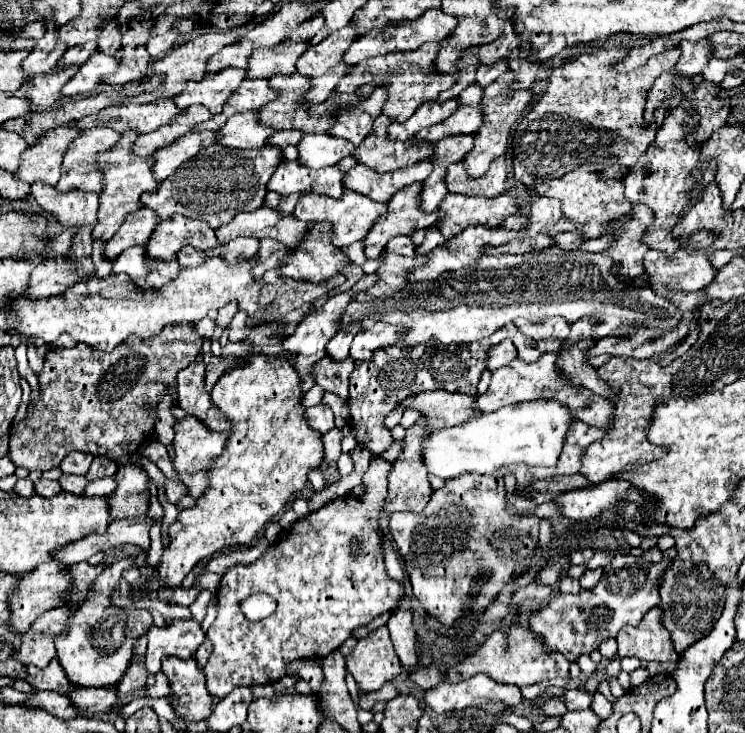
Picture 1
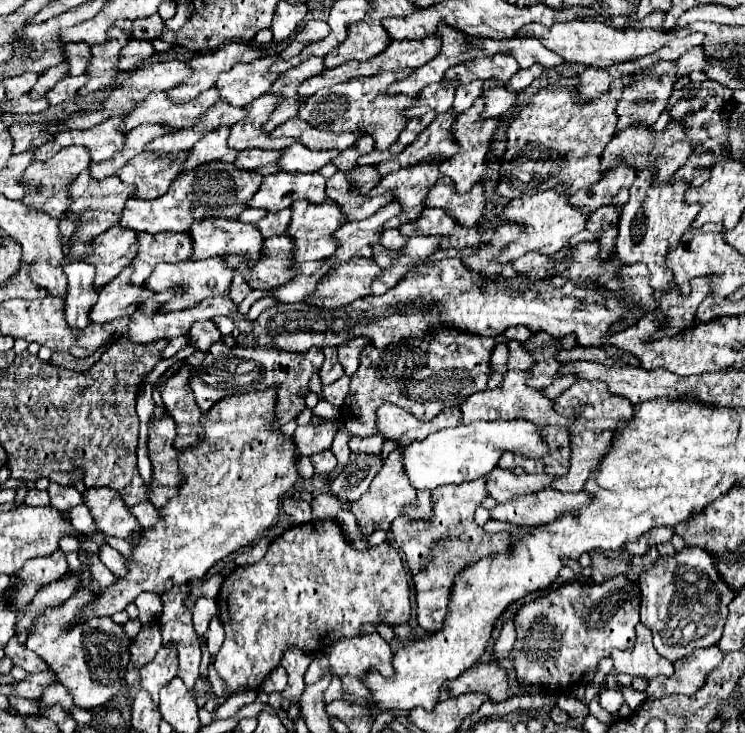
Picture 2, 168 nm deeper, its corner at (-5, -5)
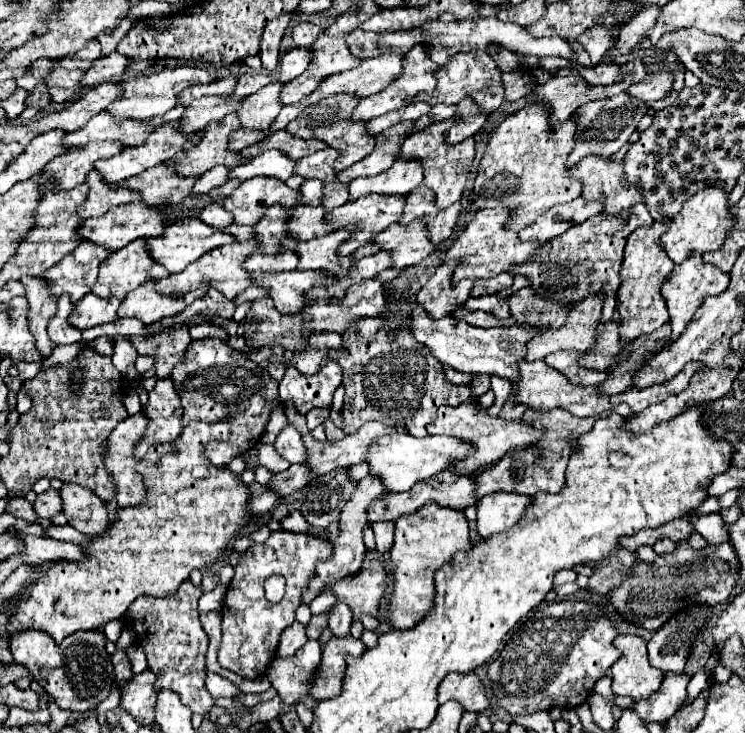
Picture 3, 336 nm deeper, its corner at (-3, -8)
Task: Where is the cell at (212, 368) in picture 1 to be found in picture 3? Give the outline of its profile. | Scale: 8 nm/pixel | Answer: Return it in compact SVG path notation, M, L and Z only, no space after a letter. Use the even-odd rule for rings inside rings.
M219 339L193 341L187 347L185 361L175 365L171 377L175 391L181 397L183 425L189 421L219 421L223 417L235 417L229 441L213 441L207 445L207 459L211 459L213 465L225 465L257 445L269 423L271 411L281 405L277 381L259 363L251 361L247 351L233 351Z

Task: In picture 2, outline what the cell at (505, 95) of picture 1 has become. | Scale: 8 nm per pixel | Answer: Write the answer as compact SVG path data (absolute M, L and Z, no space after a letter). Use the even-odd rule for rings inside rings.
M479 96L479 98L475 100L475 104L473 104L467 112L463 112L463 114L457 116L457 122L453 122L453 138L457 138L459 152L457 152L453 158L449 158L447 162L441 162L441 166L439 166L441 174L447 176L447 178L453 182L455 190L461 192L461 194L469 192L469 190L483 178L483 174L485 174L485 170L487 170L487 160L485 160L485 156L487 156L487 152L489 152L491 136L495 134L497 124L499 124L497 118L481 120L481 116L479 116L481 110L483 110L483 98Z

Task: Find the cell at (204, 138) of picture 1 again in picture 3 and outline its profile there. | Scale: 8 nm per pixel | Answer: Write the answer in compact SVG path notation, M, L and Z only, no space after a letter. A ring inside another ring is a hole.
M97 169L87 173L87 185L89 185L87 205L83 205L83 209L79 209L79 215L83 219L101 217L111 207L143 199L143 195L137 193L135 189L123 189L119 183L107 183L101 177L101 173L97 173Z

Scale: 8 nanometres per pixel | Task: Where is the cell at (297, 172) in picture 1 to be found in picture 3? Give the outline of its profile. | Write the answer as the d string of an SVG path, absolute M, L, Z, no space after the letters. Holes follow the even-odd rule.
M253 177L253 179L243 181L243 183L233 191L233 195L229 195L229 197L225 199L223 209L229 211L229 213L233 213L237 225L257 225L257 223L261 221L261 217L265 215L267 207L271 207L271 205L275 205L275 203L293 205L293 207L295 207L295 205L299 205L299 201L301 201L301 193L295 191L295 189L291 189L291 187L287 187L285 181L275 179L275 177Z

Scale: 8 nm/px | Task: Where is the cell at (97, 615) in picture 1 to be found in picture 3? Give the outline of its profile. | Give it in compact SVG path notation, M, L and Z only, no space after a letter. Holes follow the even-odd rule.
M29 629L21 631L17 637L11 637L11 653L15 663L23 663L33 677L41 683L41 687L53 695L53 701L67 711L87 711L97 707L111 693L111 685L115 681L113 663L109 653L105 651L107 637L103 631L77 631L69 635L61 645L55 645L47 633Z

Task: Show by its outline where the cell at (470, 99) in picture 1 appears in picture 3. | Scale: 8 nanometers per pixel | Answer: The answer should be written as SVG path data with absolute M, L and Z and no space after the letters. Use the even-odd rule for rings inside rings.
M399 159L393 163L391 169L365 177L355 179L349 183L351 199L379 193L379 195L391 195L391 193L409 193L411 189L423 185L423 165L417 159Z

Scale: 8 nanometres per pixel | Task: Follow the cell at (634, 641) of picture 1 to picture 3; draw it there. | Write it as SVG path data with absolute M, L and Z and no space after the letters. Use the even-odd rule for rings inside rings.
M633 633L619 635L615 647L621 649L621 657L611 665L613 693L633 699L645 699L661 687L663 671L655 669L647 657L647 643Z

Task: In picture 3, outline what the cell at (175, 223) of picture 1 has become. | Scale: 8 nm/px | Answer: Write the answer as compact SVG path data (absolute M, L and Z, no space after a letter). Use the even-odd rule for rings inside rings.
M135 239L131 245L113 251L103 265L99 267L99 279L93 291L99 297L117 297L125 299L125 295L143 283L143 275L151 279L167 277L167 269L159 265L147 251L145 239Z

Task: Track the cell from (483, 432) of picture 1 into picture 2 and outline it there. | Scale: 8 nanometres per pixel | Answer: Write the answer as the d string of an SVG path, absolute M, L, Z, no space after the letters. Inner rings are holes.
M527 420L513 422L473 422L469 426L445 428L429 434L421 442L411 442L403 448L405 474L413 482L415 490L433 490L445 484L461 484L473 478L481 478L491 472L503 452L517 452L531 458L541 458L549 452L539 434L539 426Z

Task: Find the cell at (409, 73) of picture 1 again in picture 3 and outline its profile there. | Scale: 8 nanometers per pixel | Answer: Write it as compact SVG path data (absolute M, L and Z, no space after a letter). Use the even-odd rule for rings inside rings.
M333 93L327 95L325 99L305 107L299 117L295 121L291 121L291 125L287 125L287 131L291 131L293 135L301 137L301 139L321 139L325 141L329 147L335 147L337 151L341 151L341 157L335 161L335 171L343 171L347 167L351 167L353 163L361 161L363 157L367 157L373 149L375 149L375 135L371 135L367 131L367 121L353 121L351 113L357 107L359 97L351 95L351 93Z

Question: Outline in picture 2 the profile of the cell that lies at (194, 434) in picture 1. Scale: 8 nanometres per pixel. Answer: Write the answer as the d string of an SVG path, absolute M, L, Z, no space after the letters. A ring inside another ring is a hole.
M169 416L149 420L147 450L153 466L151 482L147 482L149 502L155 508L165 506L181 486L181 474L177 472L177 450L173 448L175 422Z

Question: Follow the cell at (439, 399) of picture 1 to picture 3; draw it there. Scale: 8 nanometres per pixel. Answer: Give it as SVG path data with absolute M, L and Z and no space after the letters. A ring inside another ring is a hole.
M367 421L359 427L357 433L345 435L343 441L337 443L321 443L317 439L311 439L311 435L303 435L303 441L307 443L307 449L311 449L311 457L307 465L315 469L315 475L327 475L331 471L339 471L349 465L365 463L365 455L369 451L369 445L385 435L399 433L397 427L385 427L379 421Z

